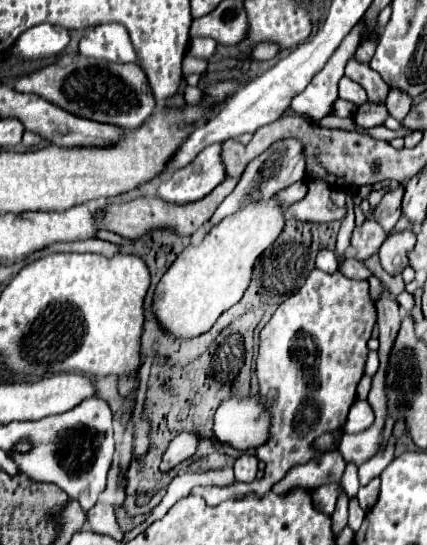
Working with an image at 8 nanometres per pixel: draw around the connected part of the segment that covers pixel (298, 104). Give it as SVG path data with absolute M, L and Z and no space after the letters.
M362 18L342 40L342 44L326 62L326 66L312 78L312 82L292 98L290 108L294 112L312 116L314 120L320 120L322 116L330 114L332 102L338 98L338 80L344 76L344 66L354 56L364 28L366 28L366 20Z

